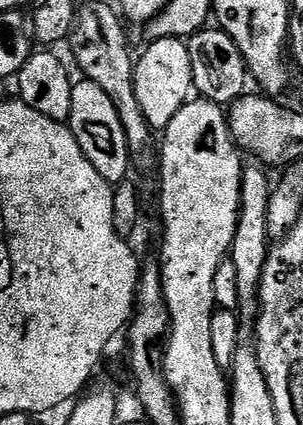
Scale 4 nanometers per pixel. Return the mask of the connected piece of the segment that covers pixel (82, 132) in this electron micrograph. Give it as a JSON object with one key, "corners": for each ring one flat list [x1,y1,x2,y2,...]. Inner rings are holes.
{"corners":[[82,77,72,89,72,113,68,124,70,132,76,137,80,149,96,165,96,173,111,185,120,184,128,179,132,171,128,141,124,137,124,125,116,113,116,105,108,98,108,93,100,89,91,79]]}

